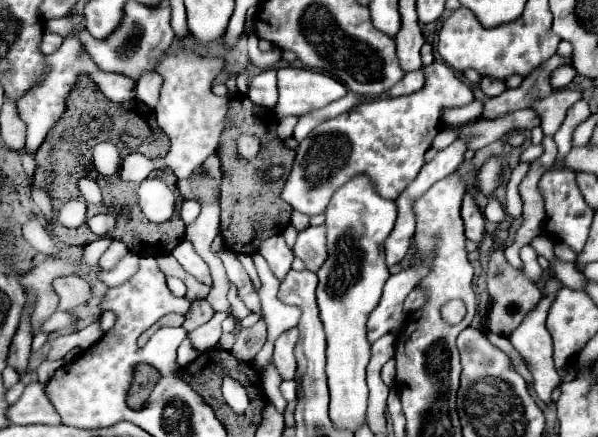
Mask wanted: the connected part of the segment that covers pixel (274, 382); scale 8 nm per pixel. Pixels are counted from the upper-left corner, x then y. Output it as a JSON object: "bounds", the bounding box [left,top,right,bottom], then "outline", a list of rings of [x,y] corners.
{"bounds":[261,361,287,411],"outline":[[[269,361],[269,365],[267,365],[267,367],[265,367],[265,371],[263,371],[263,379],[261,379],[261,383],[263,383],[263,391],[267,393],[267,397],[271,399],[271,403],[273,403],[279,411],[285,411],[287,401],[285,401],[285,397],[283,397],[281,389],[279,389],[281,381],[283,381],[283,379],[281,379],[279,371],[275,369],[273,361]]]}

